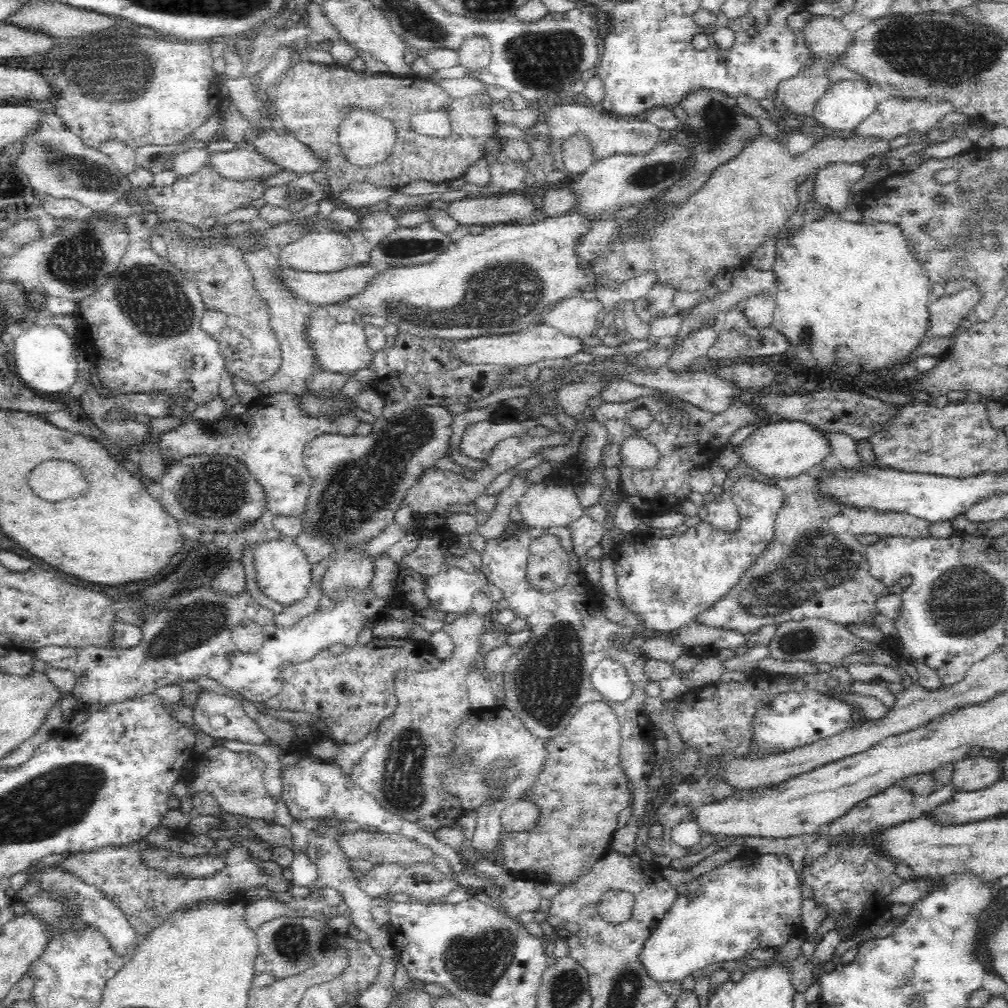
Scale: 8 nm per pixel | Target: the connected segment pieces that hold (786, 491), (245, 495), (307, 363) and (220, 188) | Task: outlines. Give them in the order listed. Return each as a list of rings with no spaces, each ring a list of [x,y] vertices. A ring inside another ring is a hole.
[[[740,462],[736,464],[736,466],[732,466],[732,470],[727,471],[727,477],[722,482],[723,490],[721,494],[715,496],[715,499],[711,502],[707,502],[702,507],[699,507],[699,517],[701,520],[705,520],[710,524],[714,525],[716,529],[726,530],[727,532],[732,532],[732,530],[736,530],[736,526],[738,526],[738,522],[735,520],[738,517],[738,513],[736,513],[735,508],[733,508],[731,503],[731,486],[732,482],[734,482],[738,475],[740,474],[749,474],[752,478],[756,480],[761,480],[762,482],[766,482],[771,484],[772,486],[780,489],[780,493],[782,493],[781,505],[779,508],[778,514],[776,514],[776,520],[773,528],[772,540],[768,540],[766,542],[766,548],[758,554],[758,558],[752,562],[752,566],[750,566],[747,575],[740,578],[740,583],[737,586],[734,586],[728,594],[726,594],[723,598],[720,598],[719,602],[716,602],[710,610],[704,612],[702,615],[698,616],[698,620],[702,621],[702,623],[706,623],[706,625],[710,625],[712,627],[720,627],[724,629],[732,629],[734,631],[738,630],[746,634],[746,632],[754,632],[760,626],[769,626],[769,625],[780,625],[784,624],[784,622],[789,621],[800,621],[804,618],[824,618],[828,621],[839,623],[842,625],[862,625],[862,626],[876,626],[874,618],[876,616],[882,615],[880,613],[880,609],[878,609],[878,603],[880,600],[886,598],[886,596],[890,596],[890,587],[886,586],[886,584],[882,584],[880,580],[871,576],[868,566],[868,557],[865,553],[865,544],[870,542],[870,540],[878,539],[878,538],[888,538],[888,537],[908,537],[908,538],[923,538],[927,539],[932,537],[932,532],[930,532],[930,526],[932,526],[932,522],[929,520],[924,520],[921,518],[916,518],[904,513],[893,513],[893,512],[882,512],[877,510],[870,511],[859,511],[856,509],[844,509],[844,507],[836,507],[836,505],[830,505],[822,500],[818,500],[814,494],[812,494],[812,490],[814,490],[814,479],[807,473],[800,473],[796,477],[792,478],[778,478],[777,476],[766,476],[763,472],[756,470],[753,466],[750,466],[746,462]]]
[[[228,454],[190,455],[167,466],[160,476],[161,502],[180,522],[194,524],[201,532],[232,534],[248,528],[262,516],[268,499],[265,488],[254,478],[245,462]]]
[[[268,246],[262,248],[240,248],[240,253],[244,263],[248,265],[249,271],[253,276],[253,283],[260,299],[266,303],[268,309],[269,323],[274,329],[281,346],[281,365],[280,368],[266,380],[253,383],[254,388],[260,395],[270,395],[278,392],[296,395],[305,390],[302,380],[308,374],[316,371],[312,366],[310,351],[302,339],[302,328],[304,328],[304,315],[302,315],[301,301],[295,292],[288,286],[283,279],[284,265],[280,265],[279,259],[272,256]]]
[[[207,165],[190,176],[180,177],[172,186],[152,186],[144,190],[144,193],[151,202],[151,208],[157,212],[160,222],[178,220],[203,230],[210,229],[216,218],[262,197],[262,187],[262,184],[252,179],[238,181],[225,178]]]

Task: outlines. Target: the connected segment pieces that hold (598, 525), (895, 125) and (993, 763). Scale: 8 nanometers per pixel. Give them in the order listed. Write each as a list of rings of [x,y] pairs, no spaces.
[[[587,511],[578,520],[569,525],[571,528],[573,547],[576,554],[584,555],[590,548],[600,545],[602,537],[605,535],[605,525],[603,521],[596,521]]]
[[[889,96],[886,100],[878,102],[876,111],[850,132],[853,132],[854,136],[876,136],[889,142],[896,137],[917,130],[924,133],[924,137],[926,138],[934,127],[939,126],[943,117],[956,112],[956,110],[958,110],[956,109],[956,105],[950,100]]]
[[[967,756],[954,762],[951,782],[957,792],[974,791],[982,790],[1002,777],[1002,761],[995,756],[993,758]]]

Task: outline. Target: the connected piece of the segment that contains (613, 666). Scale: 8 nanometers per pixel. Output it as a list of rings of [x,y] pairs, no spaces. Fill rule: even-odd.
[[[604,658],[592,671],[591,681],[605,700],[624,702],[632,692],[632,681],[620,662]]]

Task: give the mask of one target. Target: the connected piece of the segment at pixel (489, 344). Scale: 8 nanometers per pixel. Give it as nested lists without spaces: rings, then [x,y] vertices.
[[[543,322],[528,326],[526,332],[518,331],[500,336],[484,336],[465,341],[456,340],[455,351],[464,362],[489,362],[490,364],[511,364],[512,366],[527,366],[545,359],[569,358],[584,351],[579,333],[564,332]]]

